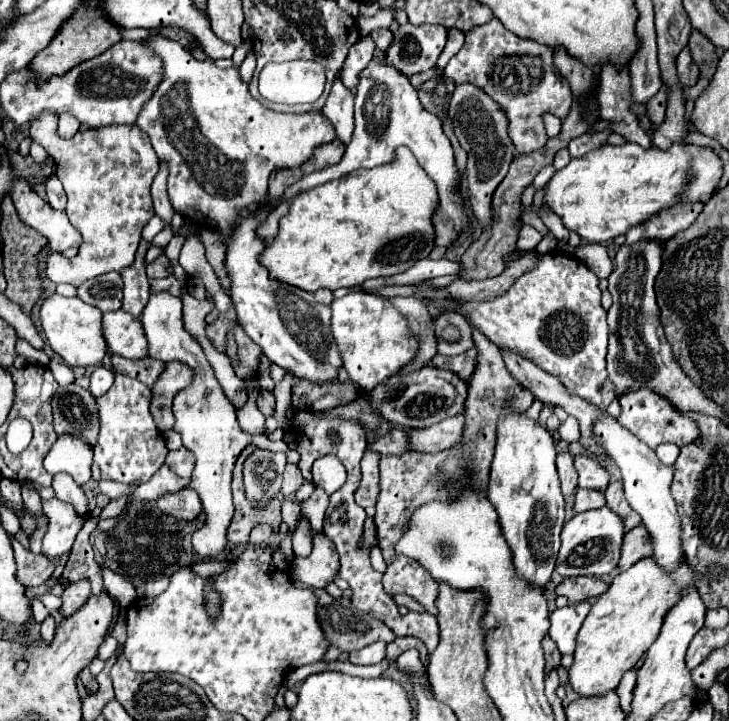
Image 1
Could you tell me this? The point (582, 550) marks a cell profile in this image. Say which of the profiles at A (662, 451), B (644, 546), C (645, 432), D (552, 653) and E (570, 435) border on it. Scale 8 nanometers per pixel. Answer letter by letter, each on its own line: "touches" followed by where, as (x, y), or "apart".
A: apart
B: touches (620, 550)
C: apart
D: apart
E: apart

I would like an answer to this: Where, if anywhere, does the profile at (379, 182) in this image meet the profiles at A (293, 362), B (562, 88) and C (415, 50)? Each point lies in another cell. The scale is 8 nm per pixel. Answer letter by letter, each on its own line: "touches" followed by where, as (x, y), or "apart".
A: touches (275, 278)
B: apart
C: apart

